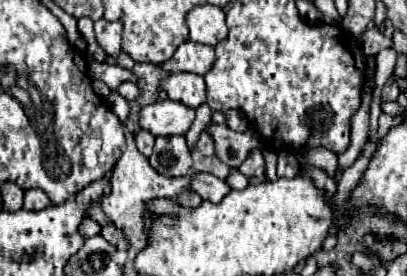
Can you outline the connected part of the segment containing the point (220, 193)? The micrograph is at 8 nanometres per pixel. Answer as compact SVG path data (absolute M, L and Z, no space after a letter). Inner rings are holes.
M196 173L194 181L192 181L192 189L202 199L206 199L210 203L220 203L232 191L232 187L226 181L218 179L218 177L210 175L210 173Z

